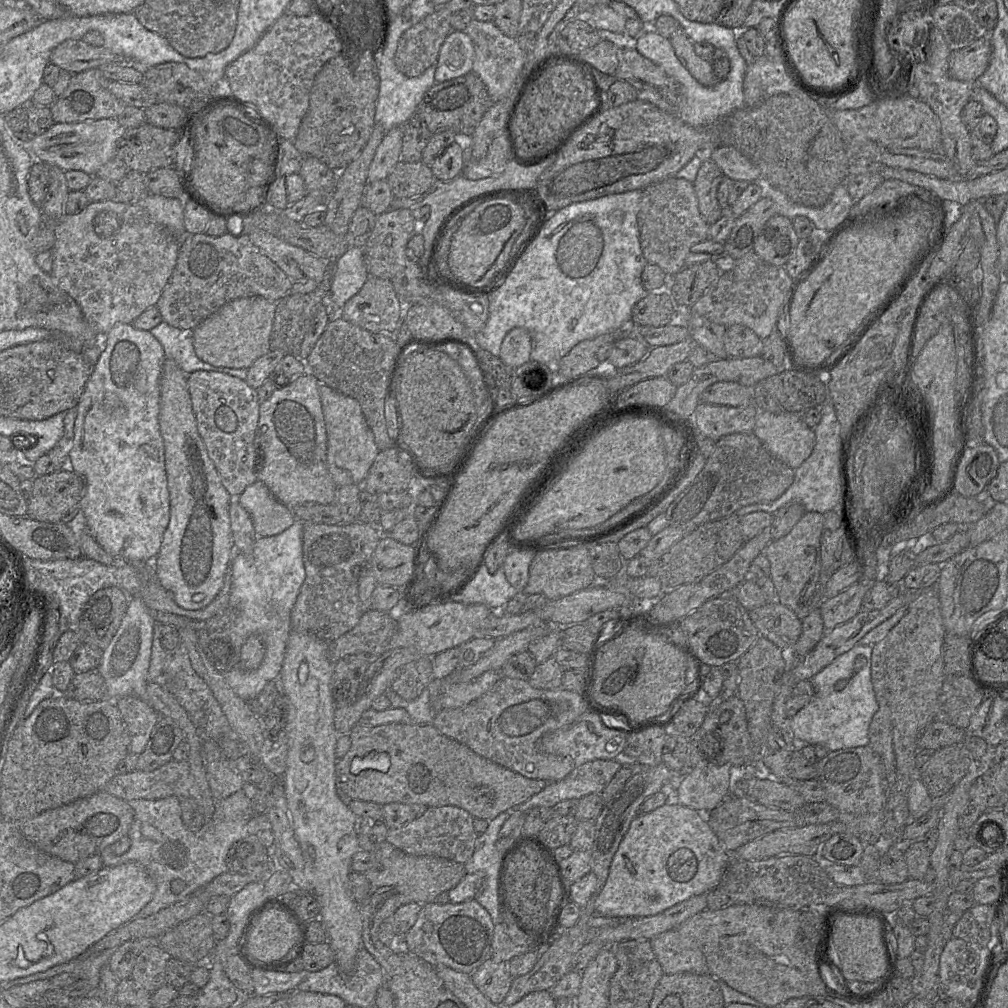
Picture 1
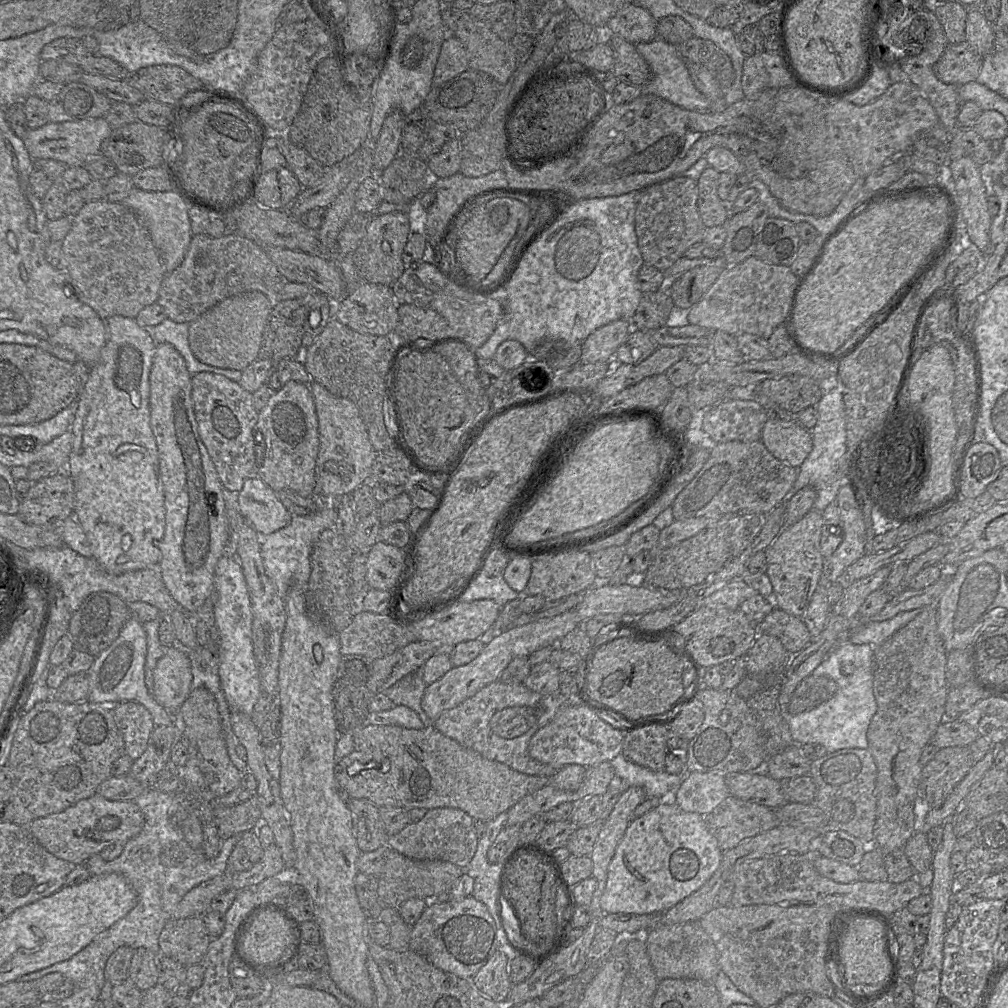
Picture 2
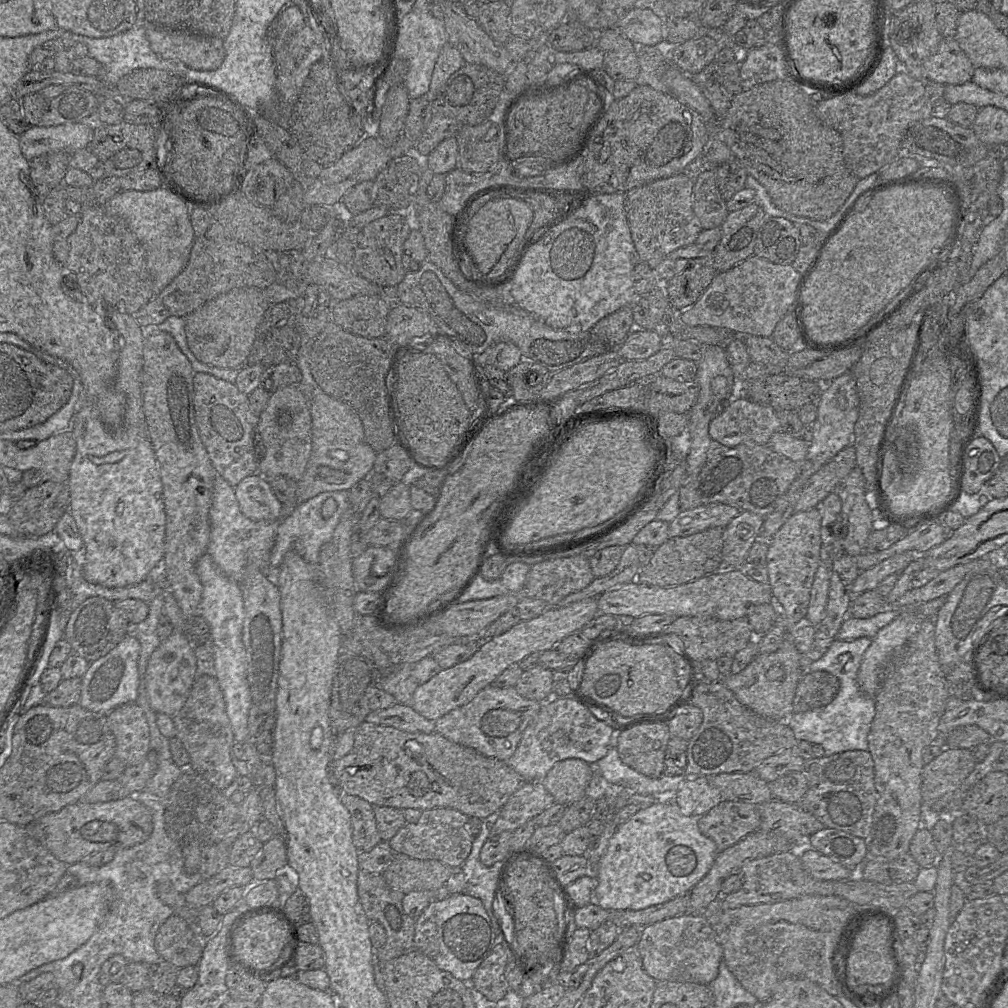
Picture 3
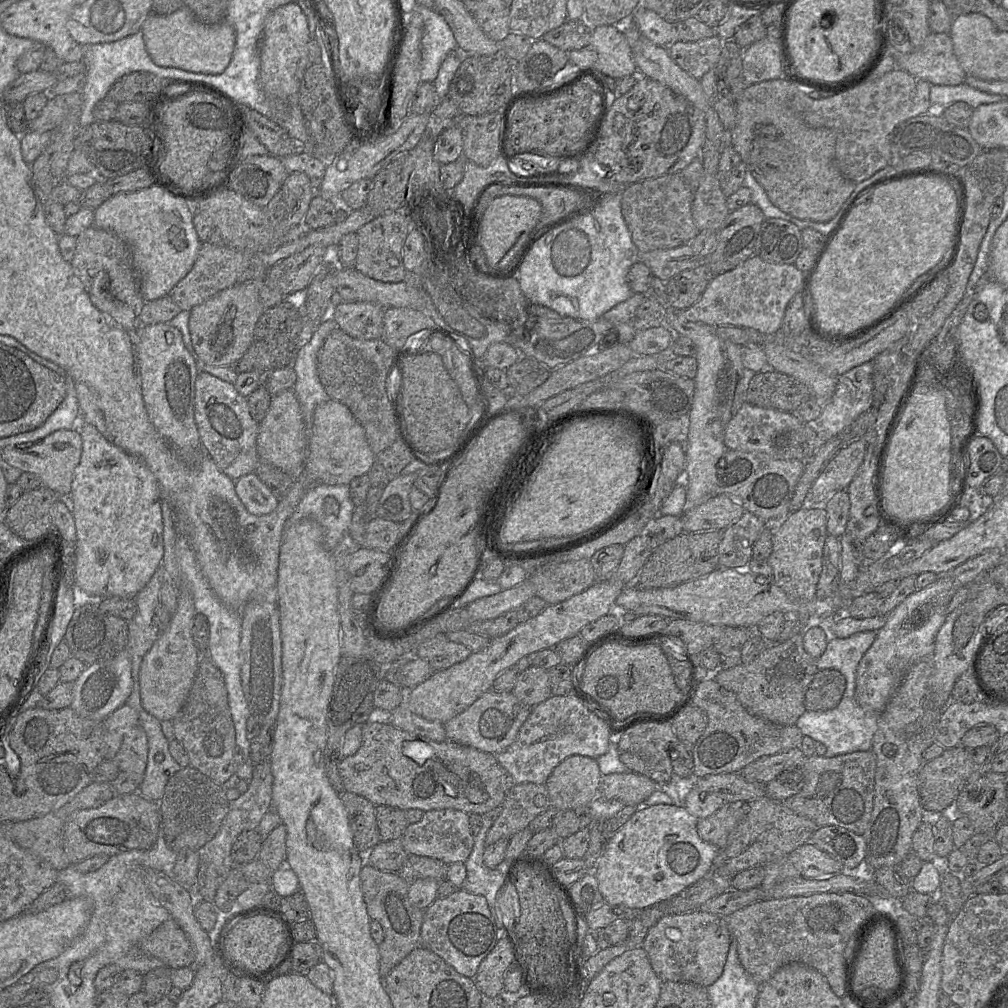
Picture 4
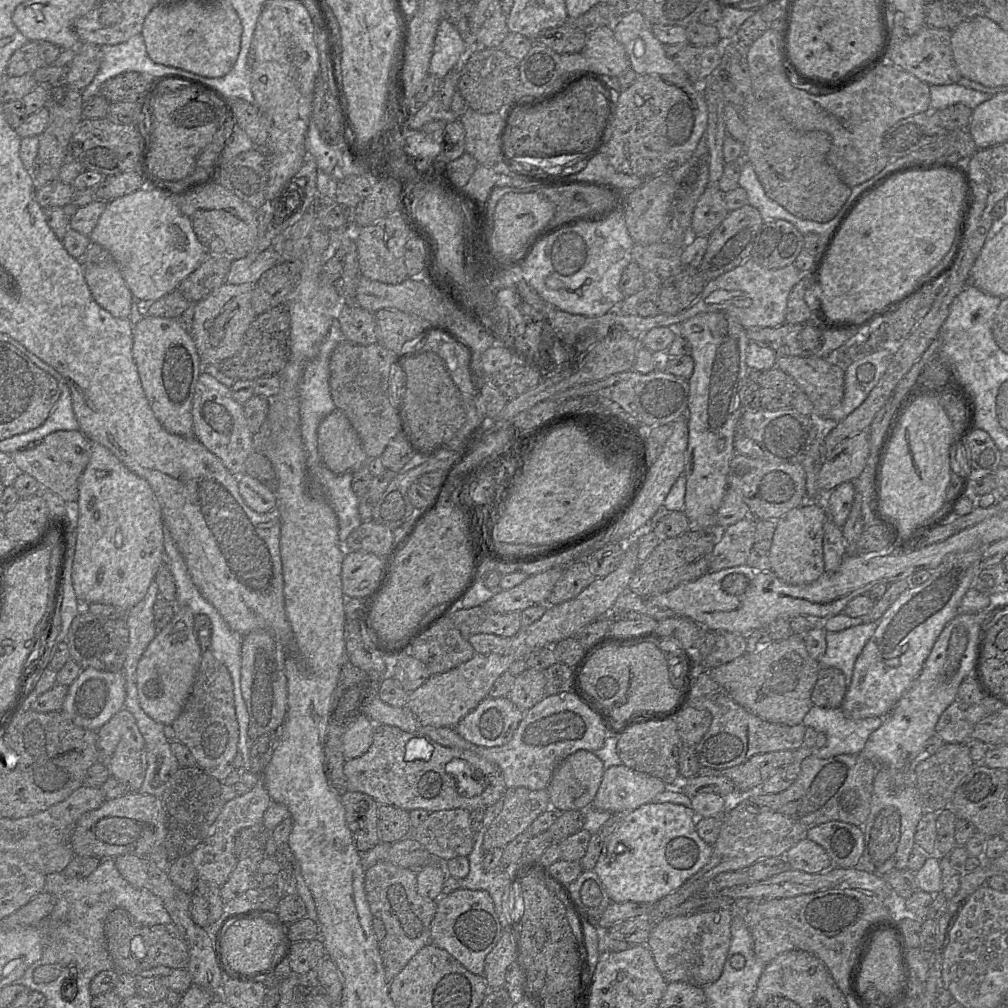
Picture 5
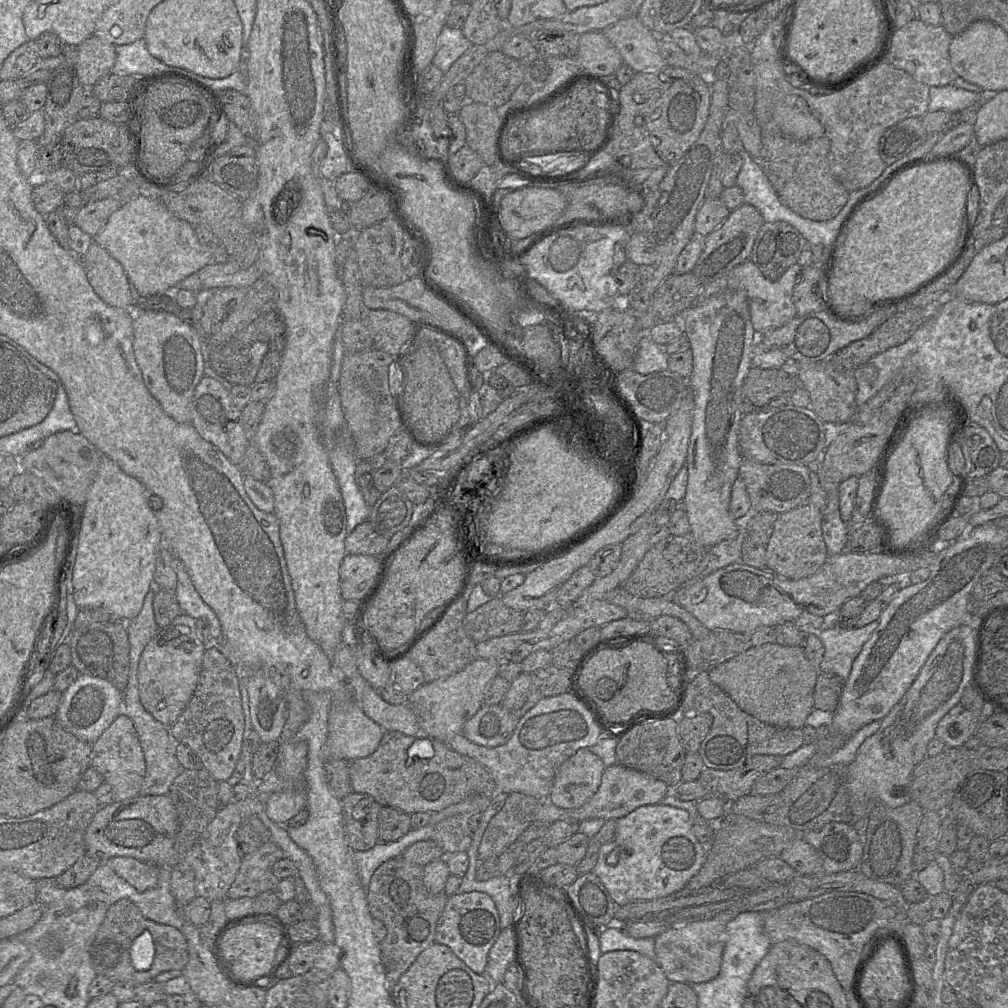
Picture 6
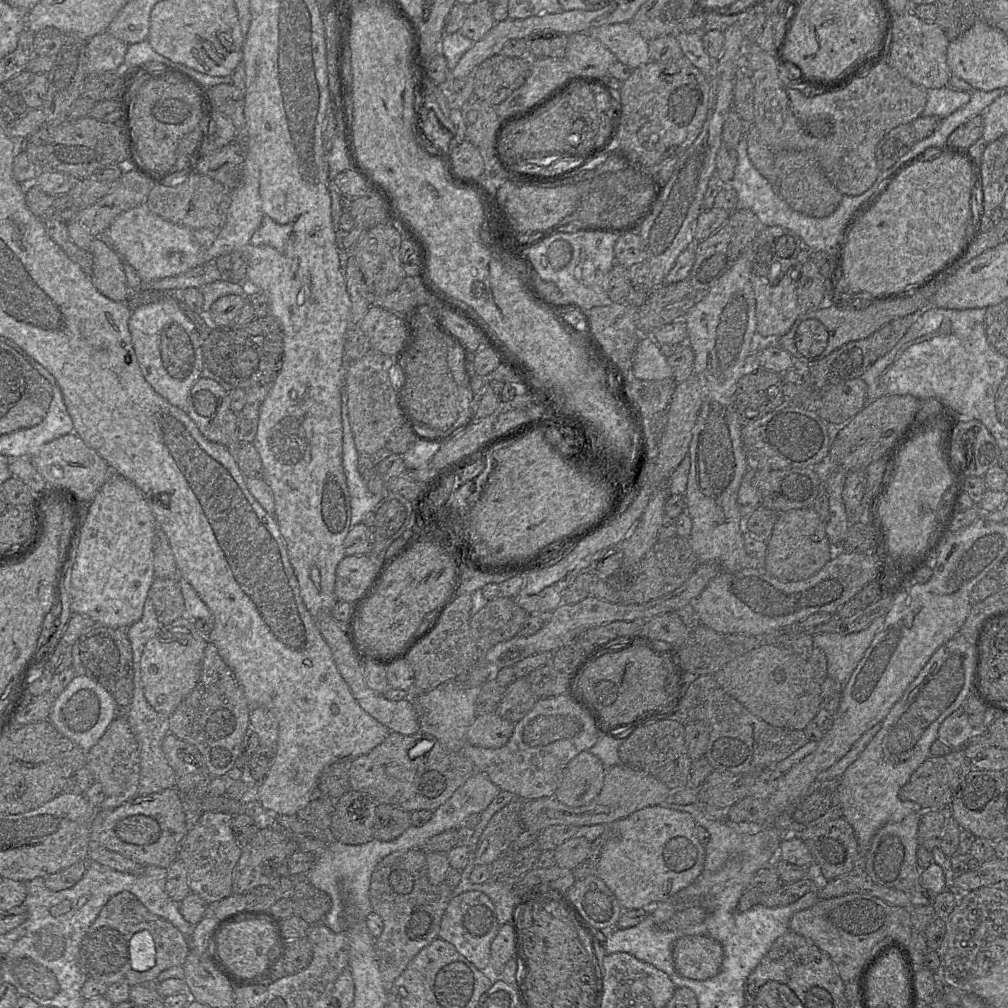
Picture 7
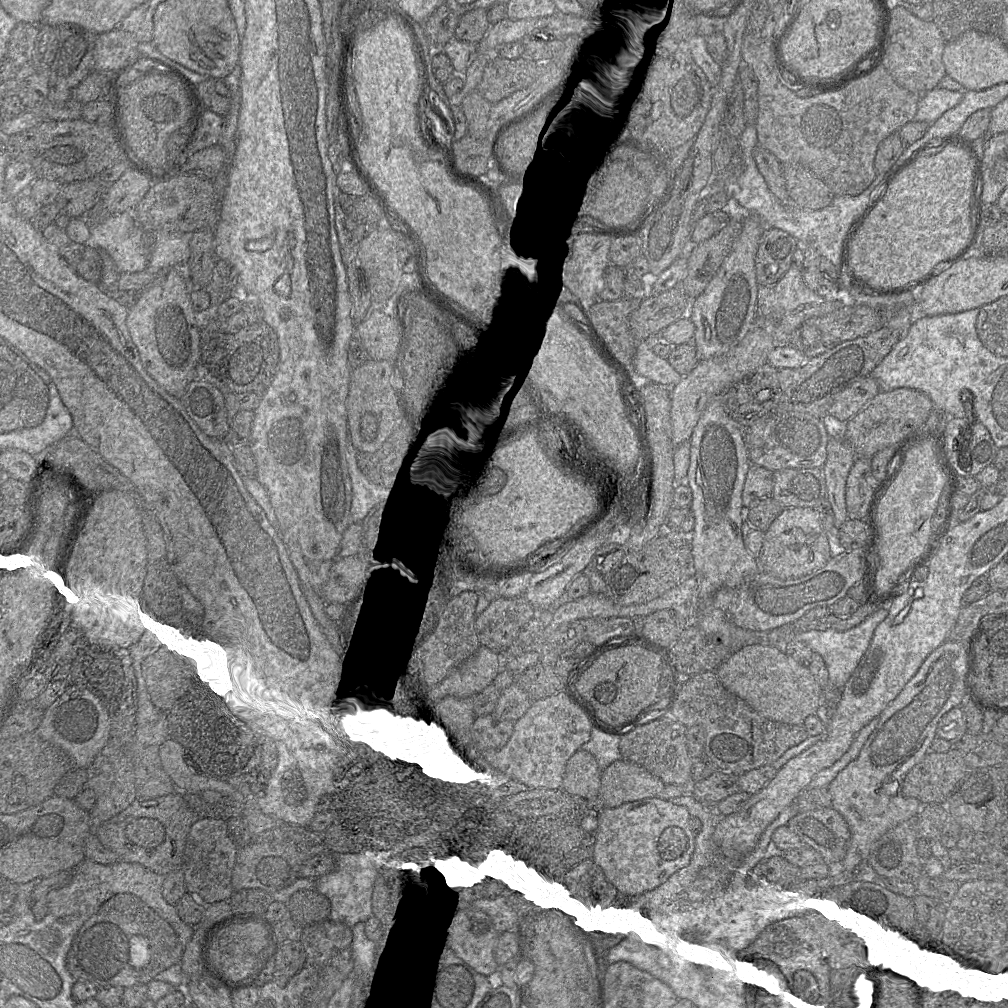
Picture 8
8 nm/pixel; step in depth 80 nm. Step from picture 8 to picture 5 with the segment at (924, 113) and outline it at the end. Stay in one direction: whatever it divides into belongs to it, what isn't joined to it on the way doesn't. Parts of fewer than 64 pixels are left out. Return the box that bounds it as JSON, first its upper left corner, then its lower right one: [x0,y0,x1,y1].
[929,83,993,111]

